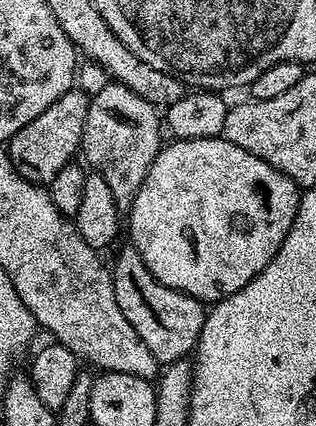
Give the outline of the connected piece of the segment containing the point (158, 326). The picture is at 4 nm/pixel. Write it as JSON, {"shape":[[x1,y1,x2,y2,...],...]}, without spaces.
{"shape":[[124,244,124,247,117,252,116,259,110,262,110,269,114,284,114,300,118,300,118,308,122,316,130,320,130,328,134,328,142,344,146,344,146,348,154,352,157,362,167,364,176,362,180,358,188,358,195,351,204,327,205,303,199,302,194,296,178,292,174,288,166,288,166,284,158,281,150,272,150,268,146,268,142,256,138,256,138,252,130,244]]}

